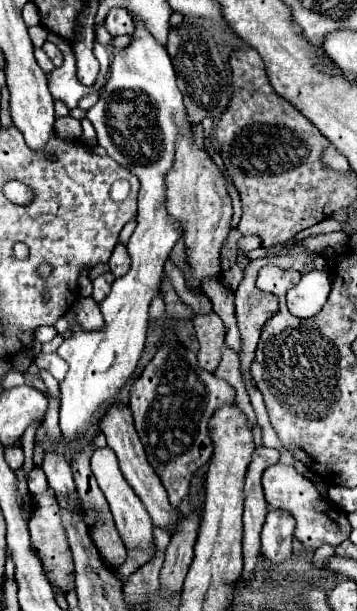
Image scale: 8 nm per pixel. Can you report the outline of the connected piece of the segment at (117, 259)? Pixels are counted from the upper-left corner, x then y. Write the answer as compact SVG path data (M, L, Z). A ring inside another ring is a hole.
M118 243L114 247L114 253L112 253L108 265L110 265L110 271L116 277L122 277L122 275L126 275L130 271L130 253L128 253L128 249L126 249L124 243Z

